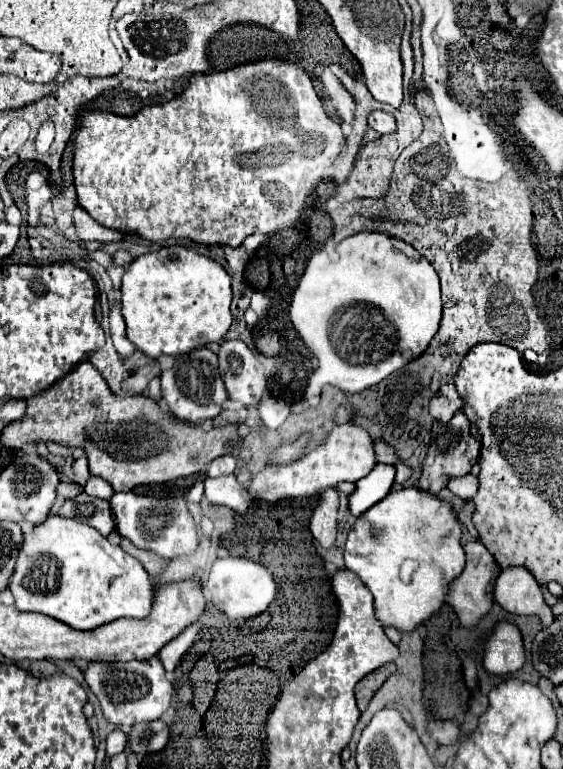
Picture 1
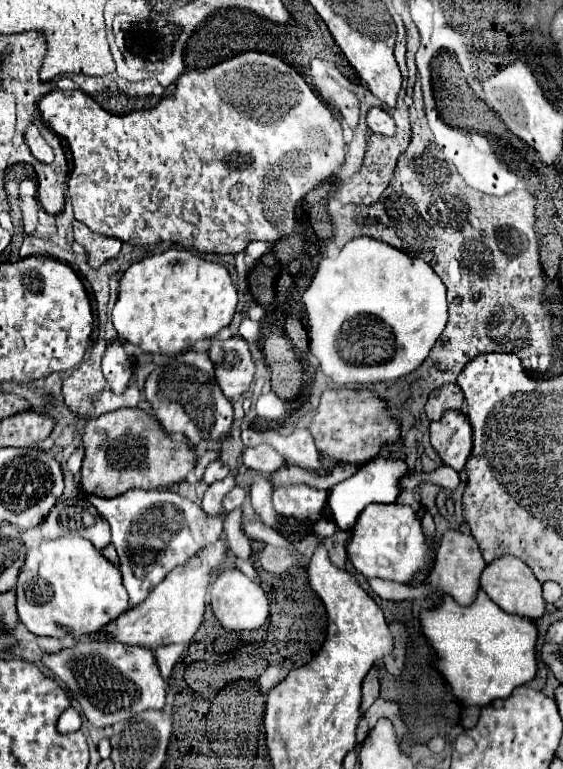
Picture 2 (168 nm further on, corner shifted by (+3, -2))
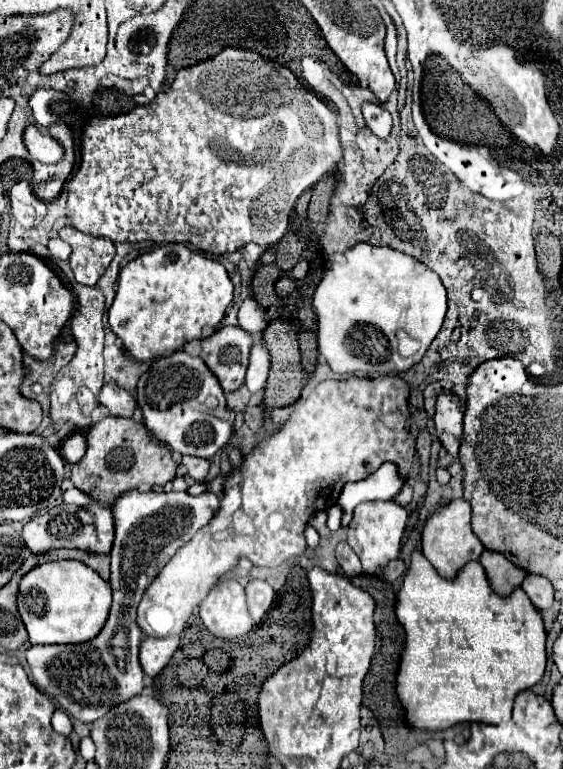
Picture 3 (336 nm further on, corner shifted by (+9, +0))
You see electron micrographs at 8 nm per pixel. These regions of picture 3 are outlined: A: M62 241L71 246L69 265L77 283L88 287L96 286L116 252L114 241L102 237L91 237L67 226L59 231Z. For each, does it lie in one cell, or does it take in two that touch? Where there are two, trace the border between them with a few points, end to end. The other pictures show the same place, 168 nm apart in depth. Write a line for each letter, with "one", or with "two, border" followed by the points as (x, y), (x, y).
A: one

